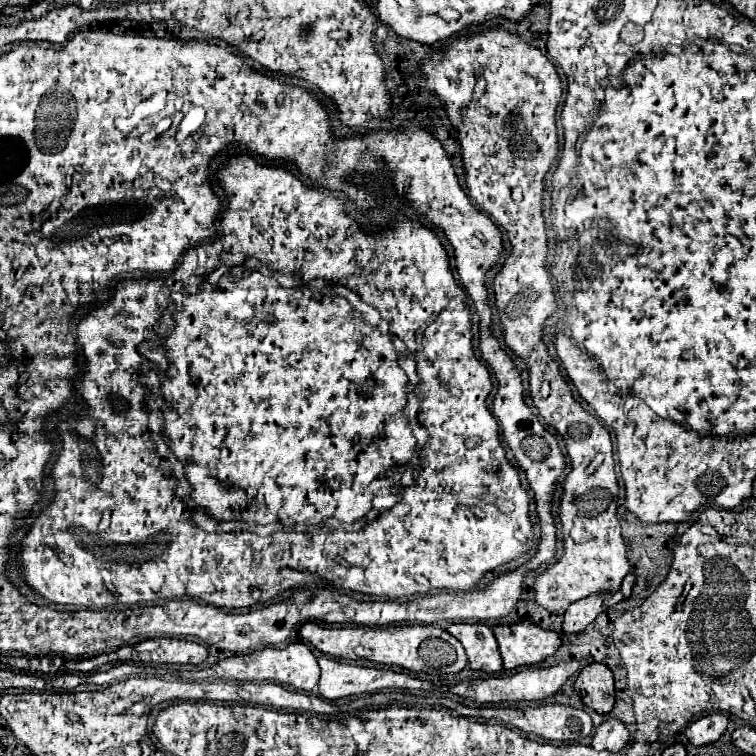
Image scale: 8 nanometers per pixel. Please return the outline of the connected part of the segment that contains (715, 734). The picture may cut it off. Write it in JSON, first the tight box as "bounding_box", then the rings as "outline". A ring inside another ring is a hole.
{"bounding_box":[687,712,729,746],"outline":[[[713,712],[713,714],[707,714],[699,720],[695,720],[687,730],[687,738],[693,746],[703,746],[703,744],[711,744],[715,740],[721,738],[721,734],[725,732],[729,724],[729,718],[721,712]]]}

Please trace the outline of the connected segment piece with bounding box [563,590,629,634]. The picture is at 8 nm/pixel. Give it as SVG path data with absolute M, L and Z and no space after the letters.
M617 590L615 594L591 594L587 598L581 598L573 604L569 604L569 608L565 610L563 632L565 634L583 632L597 618L599 612L607 610L609 606L617 604L619 600L623 600L627 596L629 594L625 594L625 590Z

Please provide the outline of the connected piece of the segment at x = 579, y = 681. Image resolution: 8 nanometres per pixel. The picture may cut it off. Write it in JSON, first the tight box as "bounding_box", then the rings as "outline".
{"bounding_box":[573,662,615,714],"outline":[[[593,662],[585,666],[575,678],[573,688],[581,696],[585,706],[589,706],[591,710],[599,714],[611,712],[615,704],[615,686],[613,686],[613,674],[605,664]]]}

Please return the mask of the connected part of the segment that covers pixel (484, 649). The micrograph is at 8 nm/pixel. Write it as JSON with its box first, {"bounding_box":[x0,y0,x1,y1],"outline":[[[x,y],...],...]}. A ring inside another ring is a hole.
{"bounding_box":[447,622,503,674],"outline":[[[455,622],[455,624],[449,624],[447,630],[463,644],[471,670],[483,670],[491,674],[497,674],[503,670],[497,640],[493,636],[493,630],[487,624]]]}

